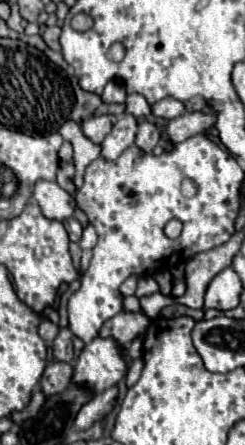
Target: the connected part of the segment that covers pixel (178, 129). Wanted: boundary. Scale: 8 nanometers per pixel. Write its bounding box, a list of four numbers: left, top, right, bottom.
[166,112,216,144]

